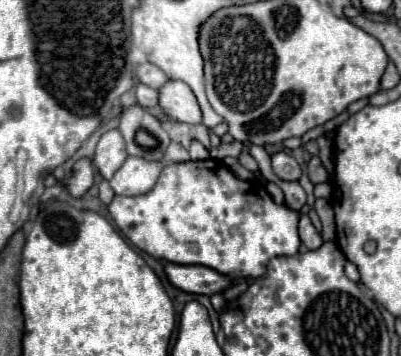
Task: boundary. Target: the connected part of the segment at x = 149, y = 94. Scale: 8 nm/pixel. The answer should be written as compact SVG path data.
M138 85L138 89L136 89L136 97L138 97L138 103L140 103L142 107L148 107L148 109L158 107L158 91L152 89L152 87Z

